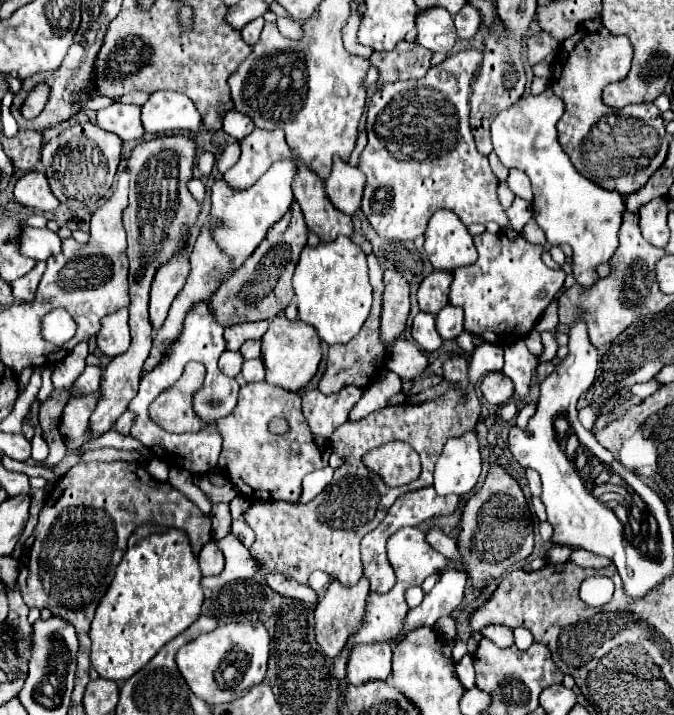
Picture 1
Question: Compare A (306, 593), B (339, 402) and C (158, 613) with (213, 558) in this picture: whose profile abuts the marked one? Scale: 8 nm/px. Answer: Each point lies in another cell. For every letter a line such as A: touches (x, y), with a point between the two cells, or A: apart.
A: apart
B: apart
C: touches (199, 566)

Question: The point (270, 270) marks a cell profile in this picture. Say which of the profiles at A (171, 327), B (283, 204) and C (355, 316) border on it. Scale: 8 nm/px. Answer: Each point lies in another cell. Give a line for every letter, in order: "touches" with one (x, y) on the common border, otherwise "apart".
A: touches (214, 291)
B: touches (259, 244)
C: touches (294, 271)

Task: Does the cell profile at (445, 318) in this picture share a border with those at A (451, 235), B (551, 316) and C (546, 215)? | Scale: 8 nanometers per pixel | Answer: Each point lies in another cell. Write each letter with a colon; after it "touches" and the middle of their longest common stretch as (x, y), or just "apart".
A: apart
B: apart
C: apart

